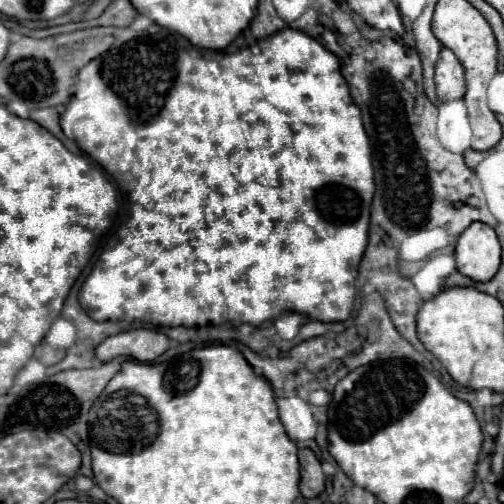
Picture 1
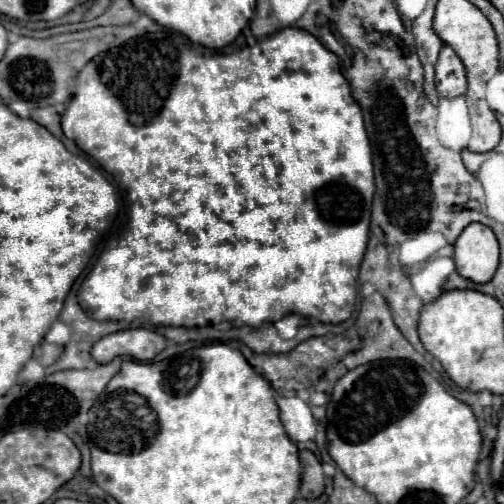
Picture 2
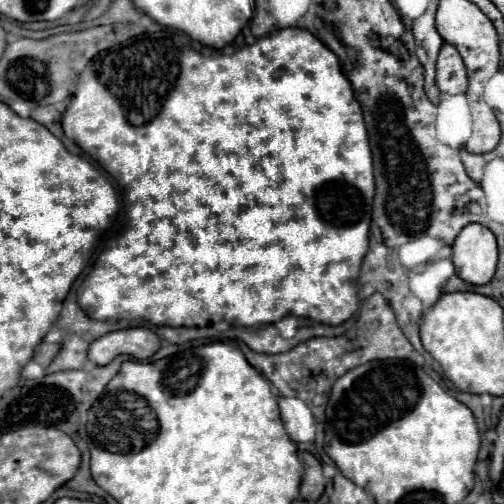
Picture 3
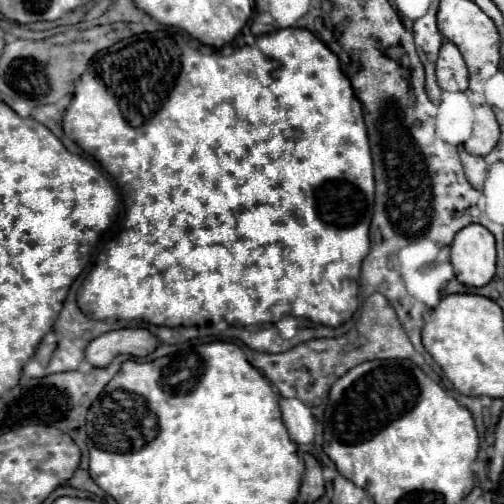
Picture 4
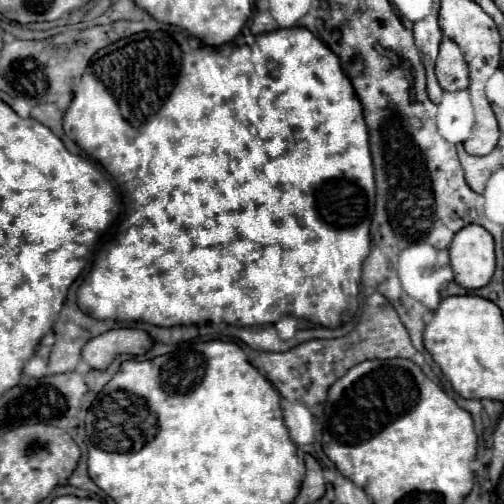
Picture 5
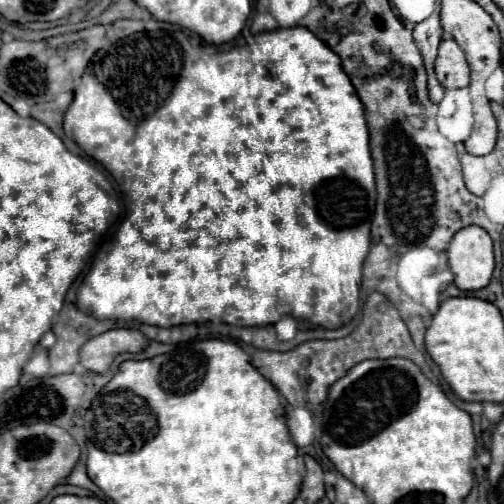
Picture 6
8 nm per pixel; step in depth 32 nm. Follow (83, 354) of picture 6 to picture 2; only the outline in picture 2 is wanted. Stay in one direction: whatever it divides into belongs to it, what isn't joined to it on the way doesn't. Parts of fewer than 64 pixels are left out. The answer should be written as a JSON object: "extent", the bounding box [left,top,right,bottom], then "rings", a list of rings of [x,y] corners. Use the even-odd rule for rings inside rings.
{"extent":[90,328,166,364],"rings":[[[132,328],[132,330],[120,330],[120,332],[100,338],[92,346],[90,356],[98,364],[108,364],[116,356],[132,356],[136,360],[152,360],[164,346],[166,346],[164,336],[156,334],[154,330]]]}

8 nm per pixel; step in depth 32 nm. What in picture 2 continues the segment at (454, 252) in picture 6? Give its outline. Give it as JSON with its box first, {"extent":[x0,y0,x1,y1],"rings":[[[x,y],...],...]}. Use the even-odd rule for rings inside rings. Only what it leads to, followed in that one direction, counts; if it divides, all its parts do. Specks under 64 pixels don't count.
{"extent":[454,224,498,284],"rings":[[[468,224],[454,242],[456,272],[474,284],[490,282],[498,268],[498,240],[484,224]]]}

